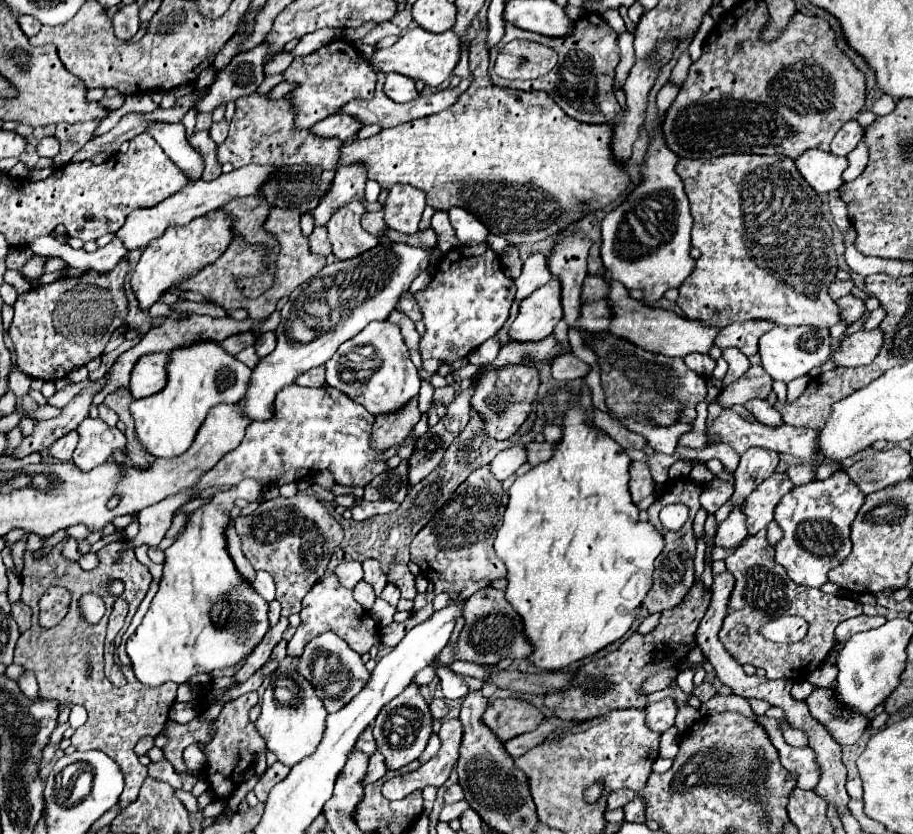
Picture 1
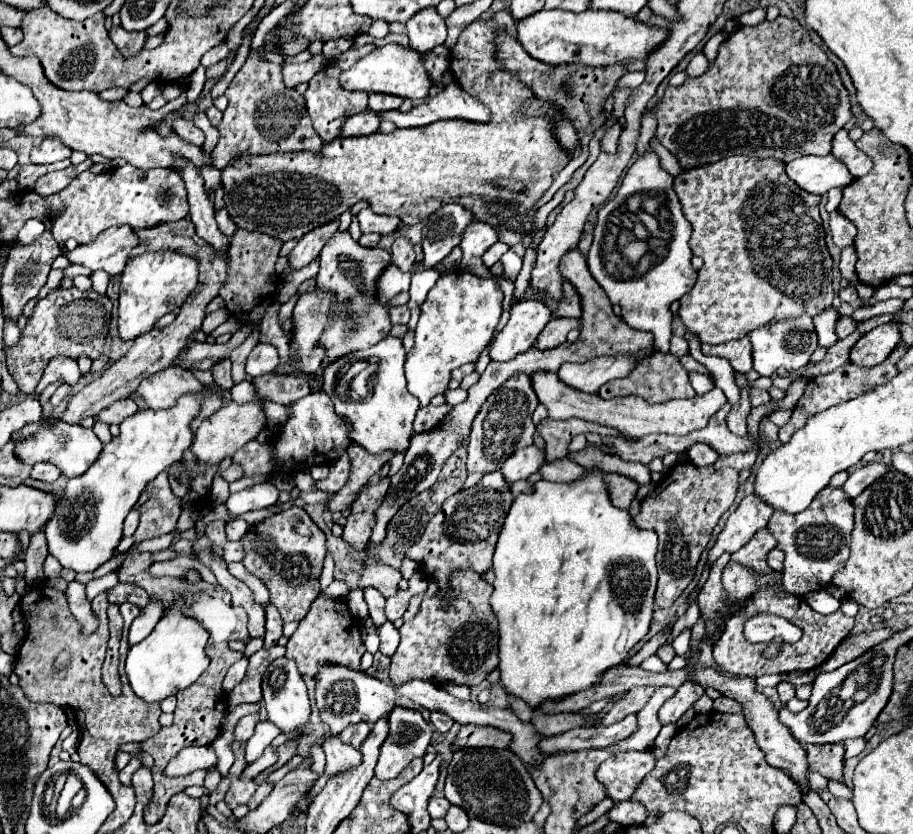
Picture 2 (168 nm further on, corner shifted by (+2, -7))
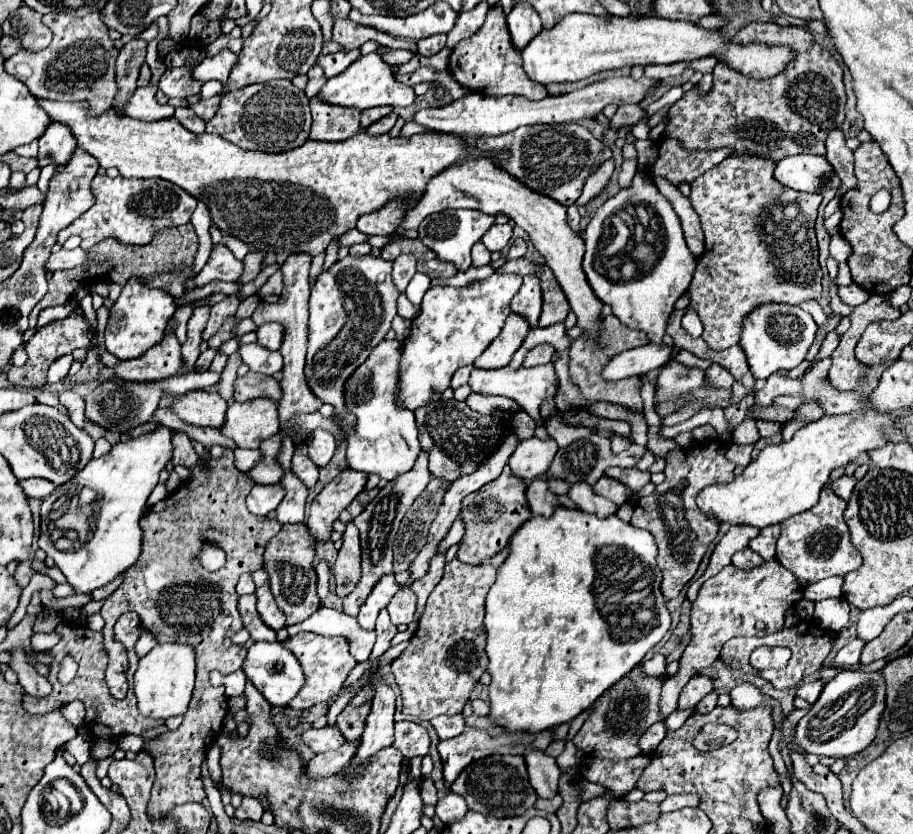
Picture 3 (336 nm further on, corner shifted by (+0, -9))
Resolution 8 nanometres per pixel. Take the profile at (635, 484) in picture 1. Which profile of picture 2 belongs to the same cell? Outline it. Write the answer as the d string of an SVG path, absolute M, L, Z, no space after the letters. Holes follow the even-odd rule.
M609 474L607 478L607 488L609 488L609 494L611 494L611 500L617 508L621 510L629 510L631 508L631 502L635 500L637 496L637 490L639 490L639 484L635 480L629 480L627 476L621 476L621 474Z

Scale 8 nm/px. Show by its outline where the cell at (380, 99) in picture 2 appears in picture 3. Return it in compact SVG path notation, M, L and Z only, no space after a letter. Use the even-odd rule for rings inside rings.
M377 106L375 110L365 110L365 112L361 112L361 128L365 130L365 128L369 128L373 122L377 122L377 120L381 120L383 116L387 116L389 112L391 112L393 108L391 106Z

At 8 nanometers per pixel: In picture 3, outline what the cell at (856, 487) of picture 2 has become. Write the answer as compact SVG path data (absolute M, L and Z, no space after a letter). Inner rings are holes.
M841 476L839 480L831 482L831 484L829 484L829 488L831 488L839 498L847 500L847 498L851 496L851 490L855 488L855 484L857 484L857 480L855 480L853 476Z

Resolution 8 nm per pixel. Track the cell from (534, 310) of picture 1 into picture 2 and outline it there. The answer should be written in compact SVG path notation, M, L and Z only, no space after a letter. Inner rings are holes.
M521 300L519 304L515 304L511 308L511 318L509 318L507 326L493 340L493 346L489 350L491 360L499 360L499 362L513 360L517 354L523 354L529 348L533 348L537 336L543 332L545 324L549 324L549 320L551 320L551 310L541 300Z

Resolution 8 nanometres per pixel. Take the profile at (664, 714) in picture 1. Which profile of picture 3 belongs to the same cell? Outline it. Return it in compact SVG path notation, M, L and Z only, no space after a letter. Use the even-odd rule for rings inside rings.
M695 674L695 676L687 682L687 686L683 688L677 708L685 710L685 708L691 708L691 706L697 706L699 700L701 700L703 696L707 696L711 690L713 690L713 680L711 680L709 676L705 676L705 674Z

